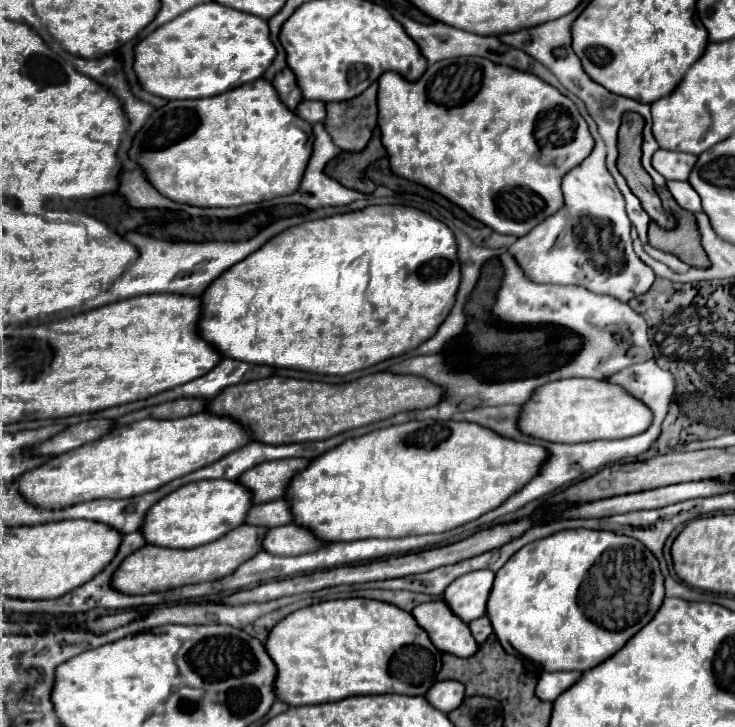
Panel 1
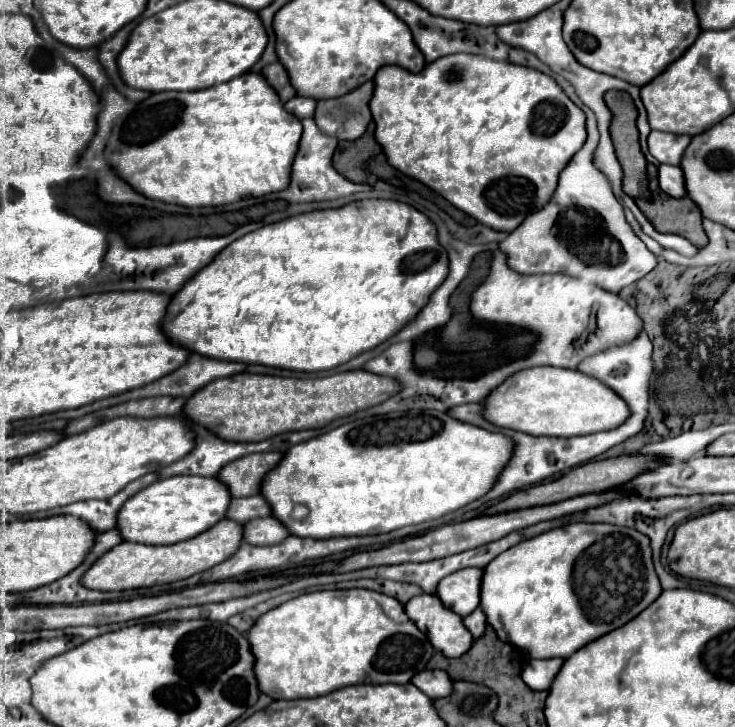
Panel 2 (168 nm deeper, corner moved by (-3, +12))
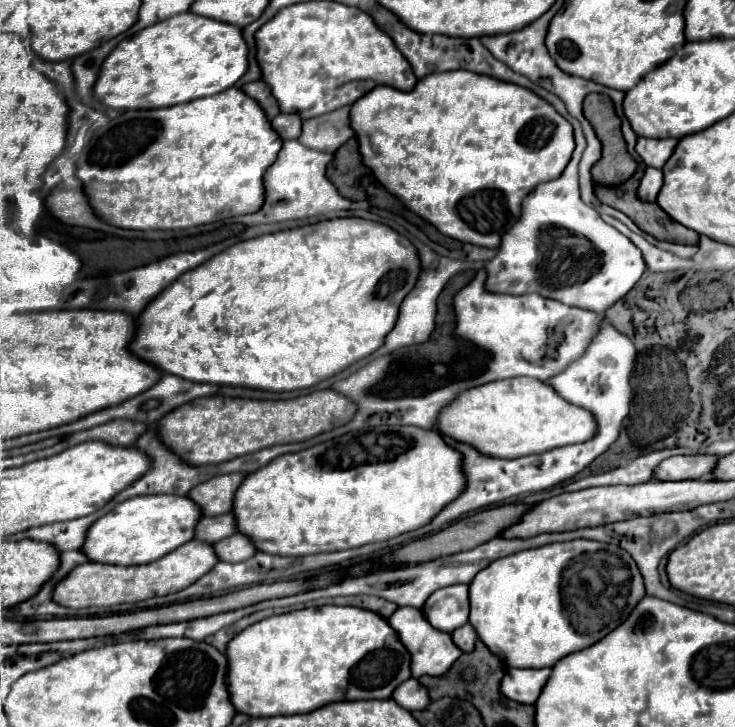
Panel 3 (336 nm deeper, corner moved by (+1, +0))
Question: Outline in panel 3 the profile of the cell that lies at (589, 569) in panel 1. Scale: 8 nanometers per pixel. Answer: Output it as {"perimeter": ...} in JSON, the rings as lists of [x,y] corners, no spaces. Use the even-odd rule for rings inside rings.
{"perimeter":[[[595,540],[553,542],[505,556],[481,570],[469,584],[469,622],[485,646],[497,654],[505,666],[551,668],[561,658],[597,644],[609,632],[619,628],[643,596],[643,576],[629,552],[621,550],[617,544],[603,544]]]}

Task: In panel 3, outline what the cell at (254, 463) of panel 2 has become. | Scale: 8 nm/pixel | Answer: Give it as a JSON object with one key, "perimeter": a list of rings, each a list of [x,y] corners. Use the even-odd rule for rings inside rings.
{"perimeter":[[[233,472],[223,476],[213,476],[211,480],[195,486],[187,496],[195,500],[205,516],[219,516],[233,510],[233,496],[247,474]]]}

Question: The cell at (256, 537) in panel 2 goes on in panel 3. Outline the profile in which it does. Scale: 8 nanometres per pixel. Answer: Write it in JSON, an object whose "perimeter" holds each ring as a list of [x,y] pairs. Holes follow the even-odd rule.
{"perimeter":[[[241,532],[217,542],[213,548],[215,548],[217,558],[223,562],[241,562],[241,560],[249,560],[249,556],[257,554],[253,540]]]}

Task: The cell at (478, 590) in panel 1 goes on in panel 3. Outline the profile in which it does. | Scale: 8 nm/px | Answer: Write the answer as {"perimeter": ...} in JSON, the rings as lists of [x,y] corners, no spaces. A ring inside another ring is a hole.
{"perimeter":[[[465,584],[441,588],[421,608],[433,628],[453,632],[469,620],[469,592]]]}

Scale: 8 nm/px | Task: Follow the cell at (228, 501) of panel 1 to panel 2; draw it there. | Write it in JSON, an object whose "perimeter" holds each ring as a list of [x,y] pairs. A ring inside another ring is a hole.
{"perimeter":[[[171,476],[153,482],[151,486],[139,490],[131,496],[117,514],[115,528],[121,534],[123,542],[133,544],[177,544],[187,538],[193,538],[213,524],[225,518],[225,508],[229,506],[231,494],[225,484],[213,476]]]}

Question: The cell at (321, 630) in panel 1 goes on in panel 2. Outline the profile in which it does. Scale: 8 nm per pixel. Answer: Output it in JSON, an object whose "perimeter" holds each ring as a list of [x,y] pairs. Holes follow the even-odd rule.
{"perimeter":[[[327,590],[297,596],[263,614],[247,632],[251,654],[255,656],[255,678],[259,690],[273,700],[317,698],[353,684],[407,684],[435,654],[427,636],[407,618],[403,606],[373,590]]]}

